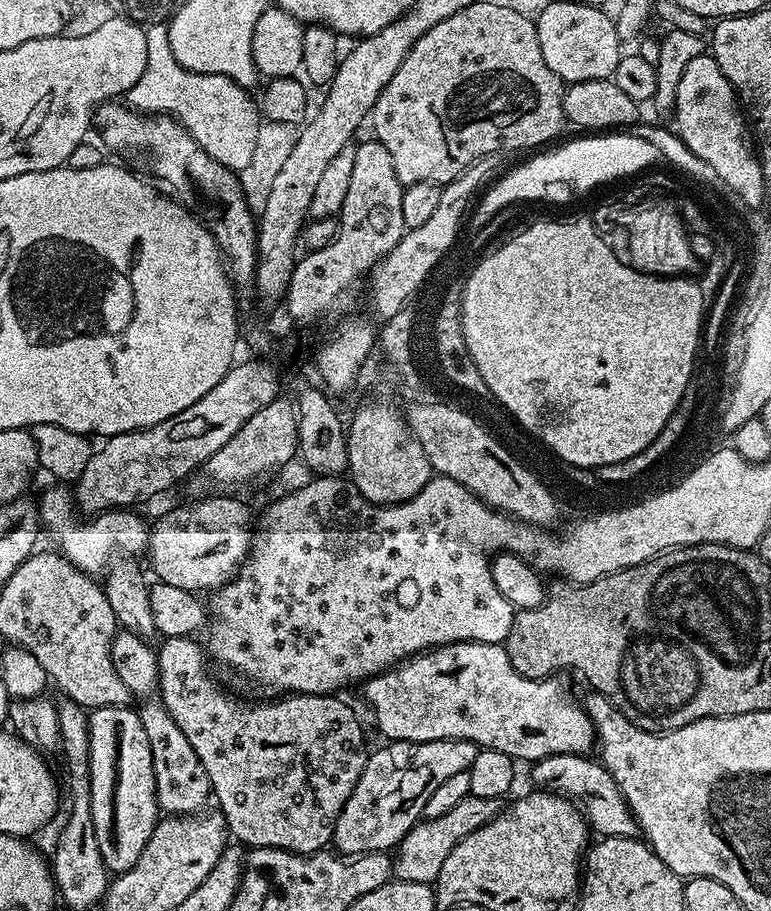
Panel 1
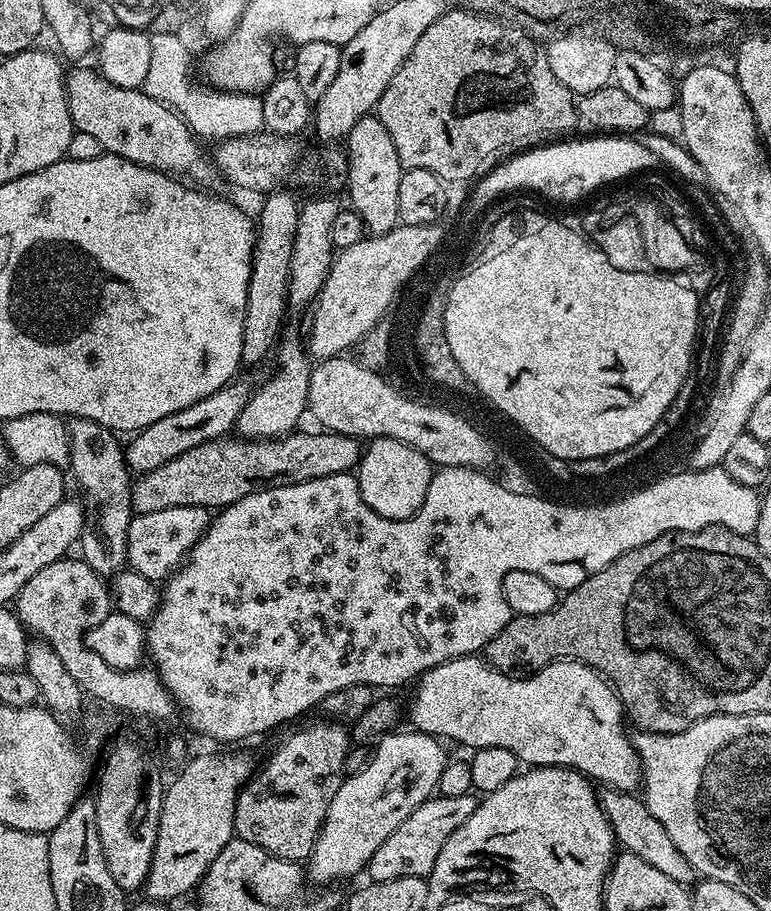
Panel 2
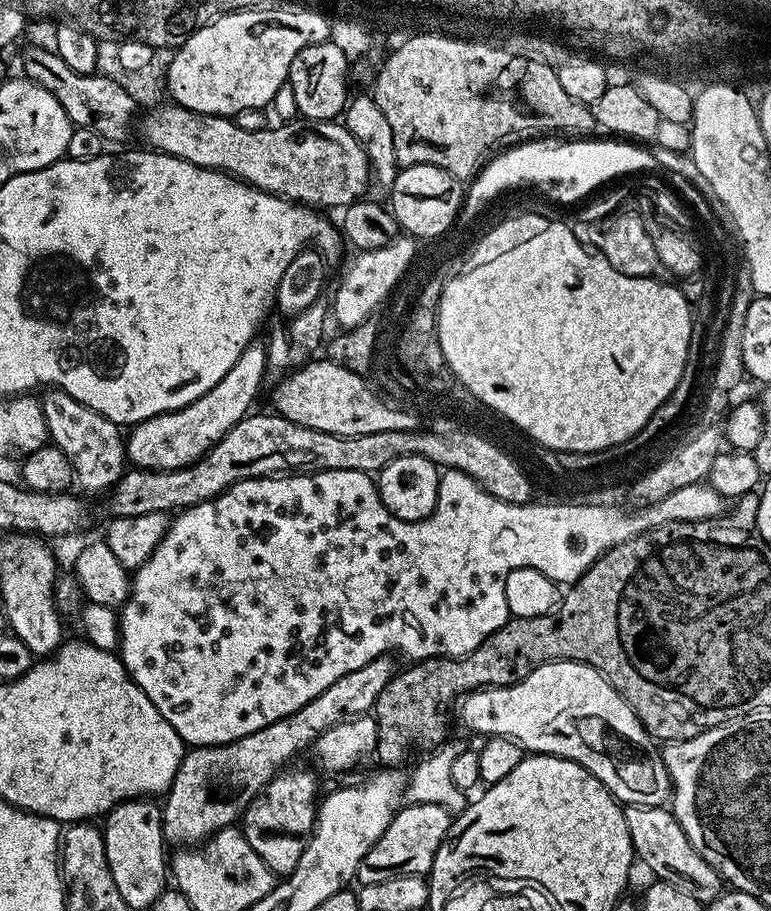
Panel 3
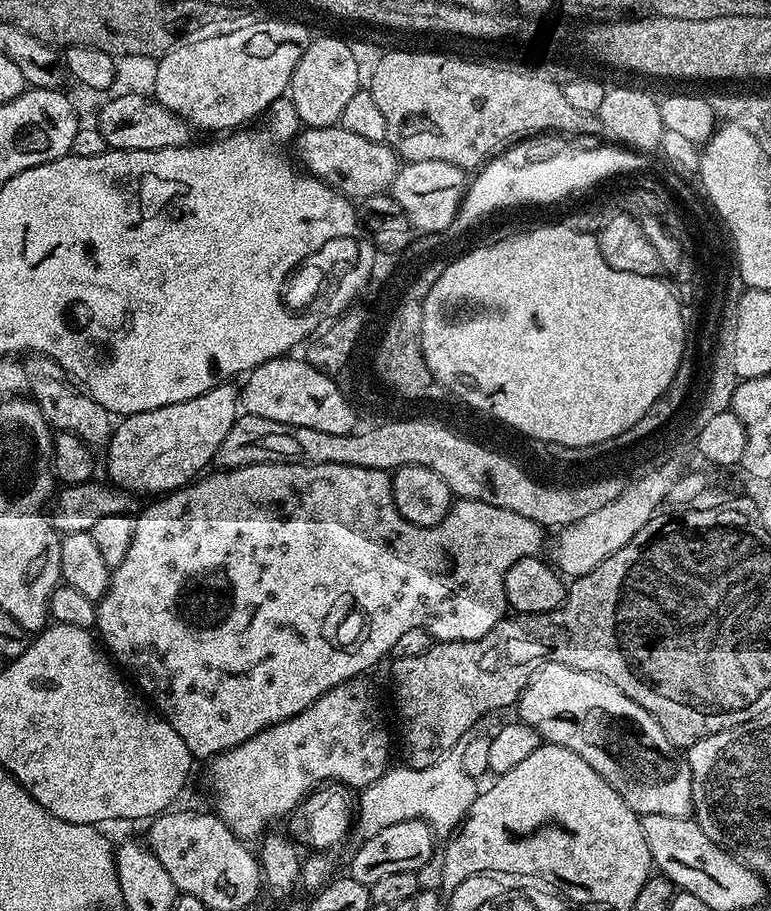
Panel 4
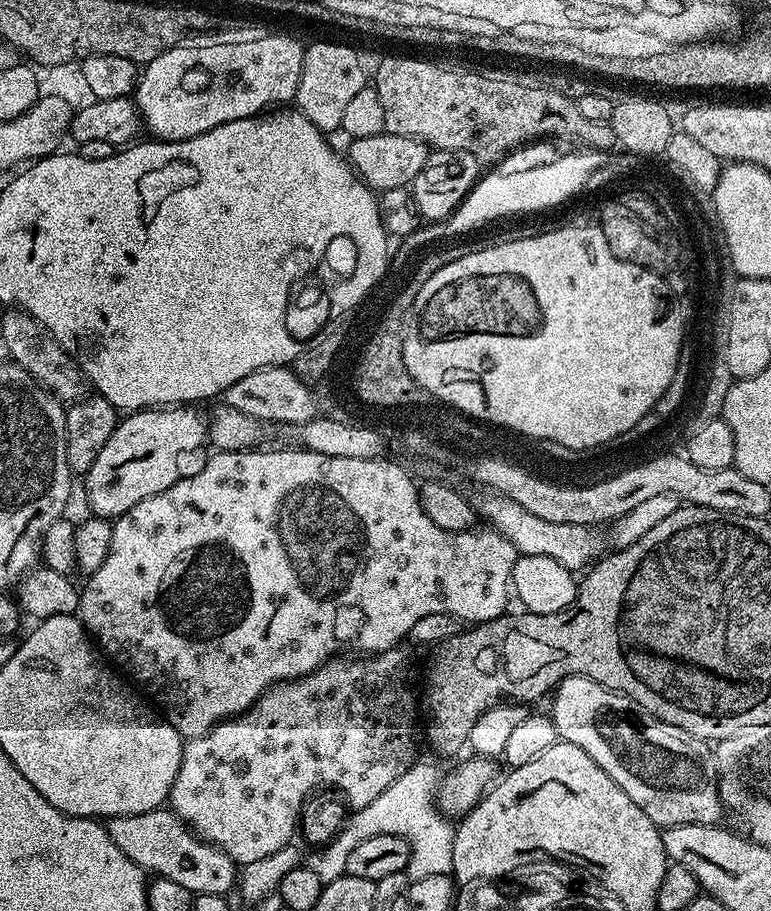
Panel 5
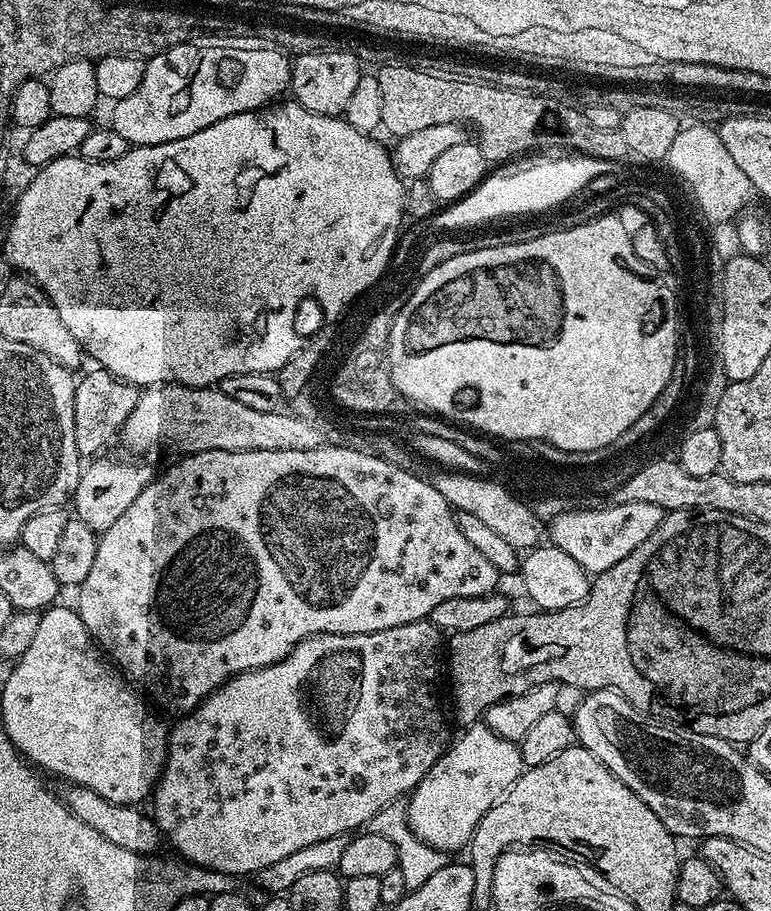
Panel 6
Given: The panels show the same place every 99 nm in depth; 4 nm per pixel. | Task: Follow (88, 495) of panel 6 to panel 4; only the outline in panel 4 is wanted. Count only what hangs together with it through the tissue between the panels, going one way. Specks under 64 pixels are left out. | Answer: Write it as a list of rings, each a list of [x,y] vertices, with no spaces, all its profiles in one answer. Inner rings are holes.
[[[225,382],[181,404],[123,417],[113,427],[112,438],[106,445],[107,479],[133,494],[167,494],[193,483],[205,471],[203,468],[215,461],[222,438],[230,434],[230,426],[234,426],[241,411],[240,393],[234,385]]]

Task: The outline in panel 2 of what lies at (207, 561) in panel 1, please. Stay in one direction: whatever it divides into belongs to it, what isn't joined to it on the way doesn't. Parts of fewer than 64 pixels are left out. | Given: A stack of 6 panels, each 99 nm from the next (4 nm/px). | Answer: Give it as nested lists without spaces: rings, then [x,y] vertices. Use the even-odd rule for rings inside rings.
[[[174,506],[170,510],[154,510],[133,515],[128,531],[127,567],[148,580],[167,581],[187,561],[192,548],[203,538],[209,525],[209,509],[194,506]]]

